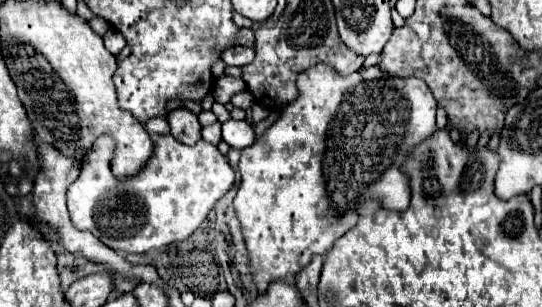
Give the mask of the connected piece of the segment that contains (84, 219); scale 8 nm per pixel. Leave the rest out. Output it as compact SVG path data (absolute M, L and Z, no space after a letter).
M153 134L151 138L155 142L155 154L147 162L147 166L133 180L119 182L113 178L109 170L115 142L109 136L101 136L85 156L79 178L67 190L67 208L71 214L73 226L79 230L93 232L105 246L121 254L147 252L149 248L161 248L189 238L207 218L207 214L213 210L215 202L223 198L233 188L233 182L235 182L233 170L227 158L217 150L217 146L205 140L199 140L195 146L179 144L179 140L175 140L171 134L167 136Z

